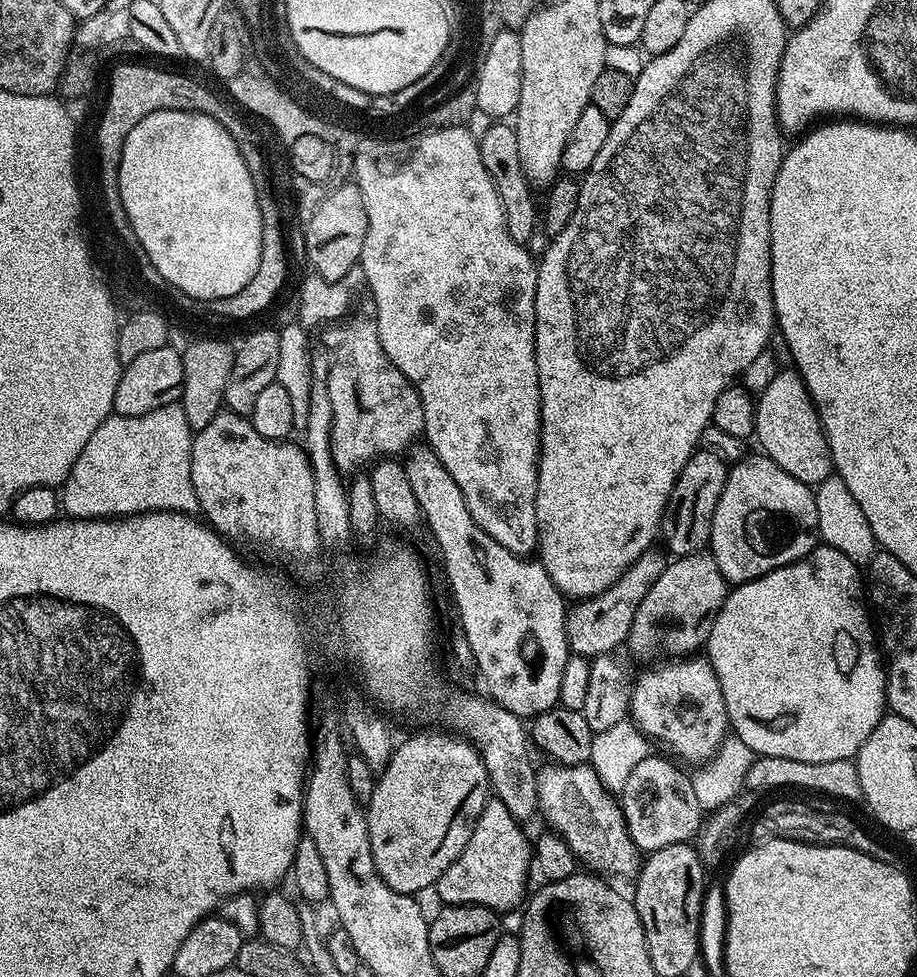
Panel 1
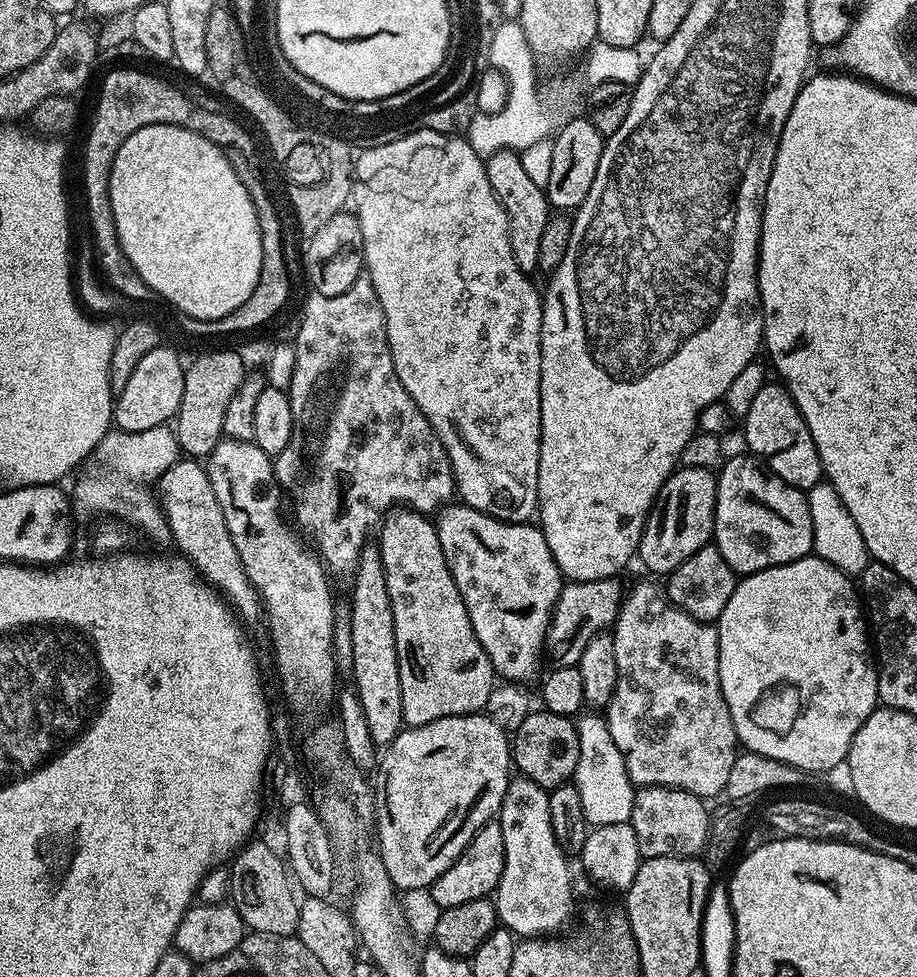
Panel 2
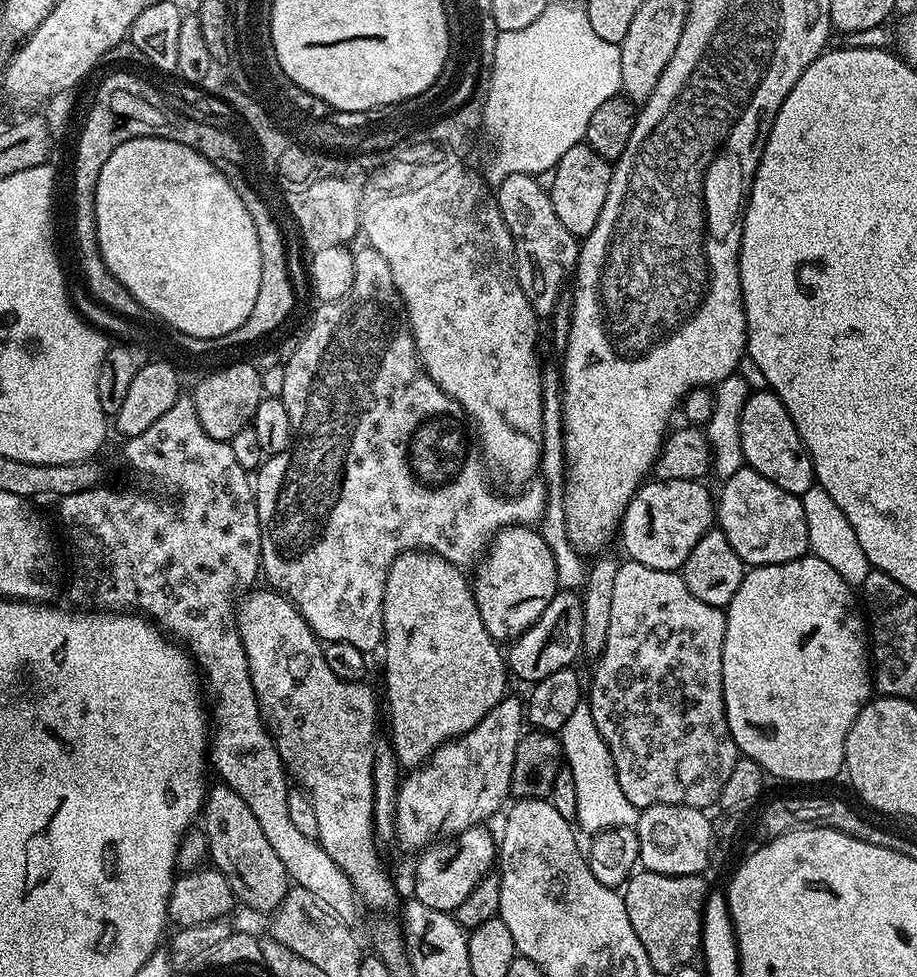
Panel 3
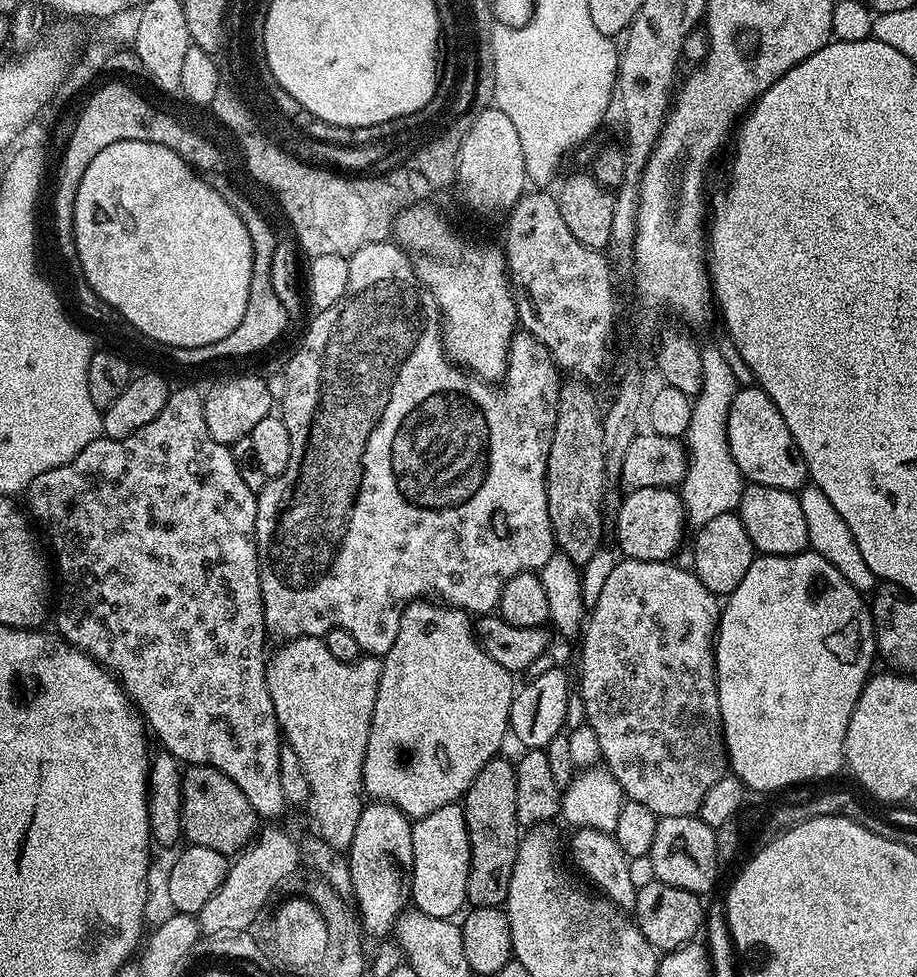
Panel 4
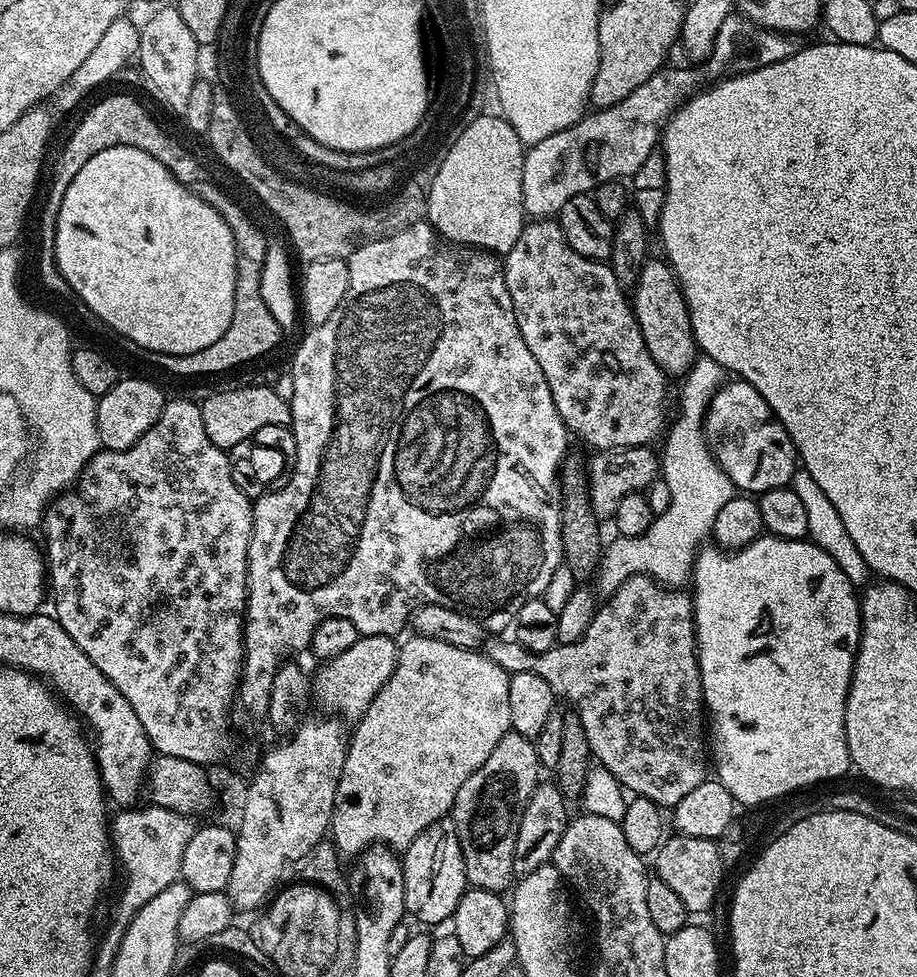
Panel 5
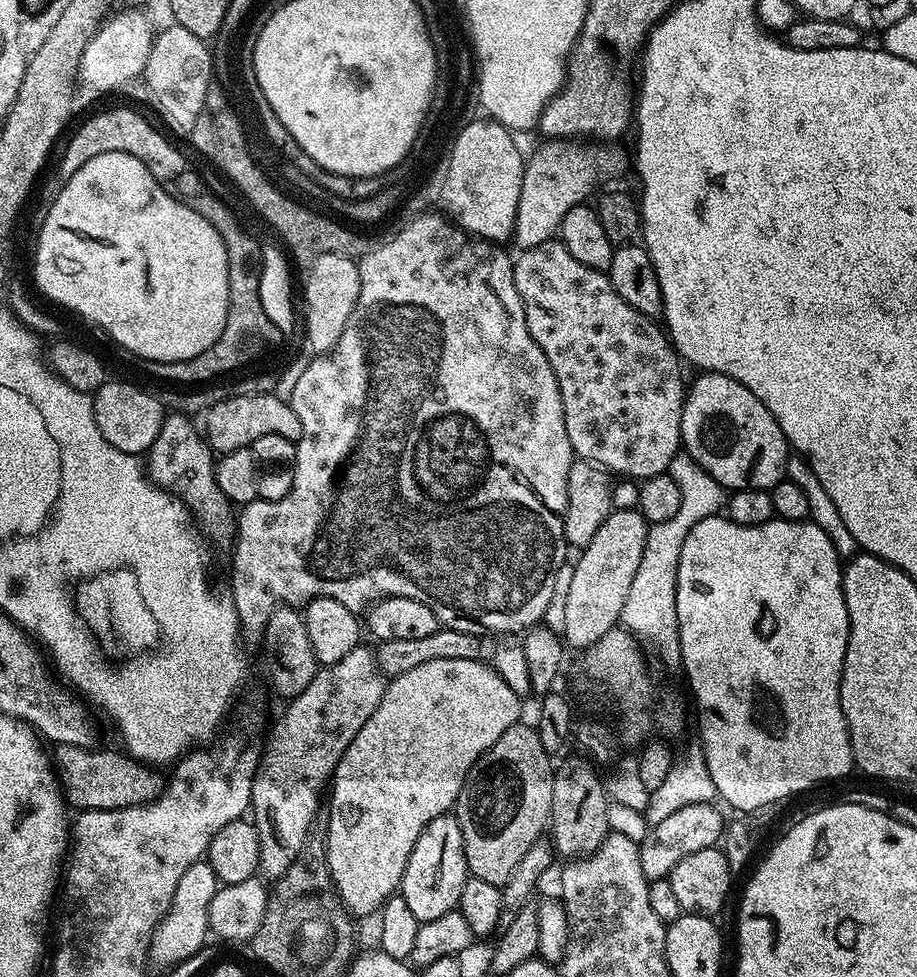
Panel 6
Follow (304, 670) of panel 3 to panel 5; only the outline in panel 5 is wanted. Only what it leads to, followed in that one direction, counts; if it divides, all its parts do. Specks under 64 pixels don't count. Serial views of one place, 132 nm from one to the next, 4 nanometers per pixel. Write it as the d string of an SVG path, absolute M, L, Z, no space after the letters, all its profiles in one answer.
M361 636L350 650L338 654L338 658L321 663L316 676L311 677L311 695L321 704L323 711L335 714L341 721L361 720L378 690L394 674L396 659L400 653L397 641L391 636Z

